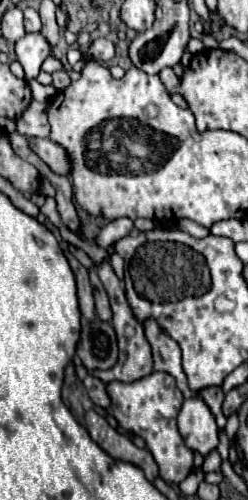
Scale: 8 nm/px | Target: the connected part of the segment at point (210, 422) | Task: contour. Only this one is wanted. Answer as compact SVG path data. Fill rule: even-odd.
M185 399L177 423L179 433L191 451L197 451L205 457L217 447L219 439L215 417L201 399Z

